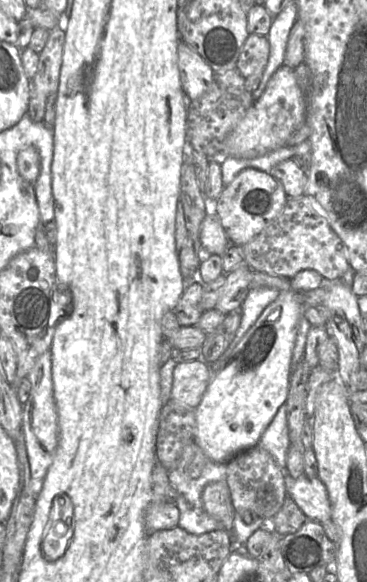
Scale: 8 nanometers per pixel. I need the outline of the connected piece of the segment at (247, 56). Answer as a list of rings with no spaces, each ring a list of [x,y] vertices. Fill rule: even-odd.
[[[249,34],[237,60],[236,69],[245,78],[263,73],[269,59],[269,48],[266,36]]]

